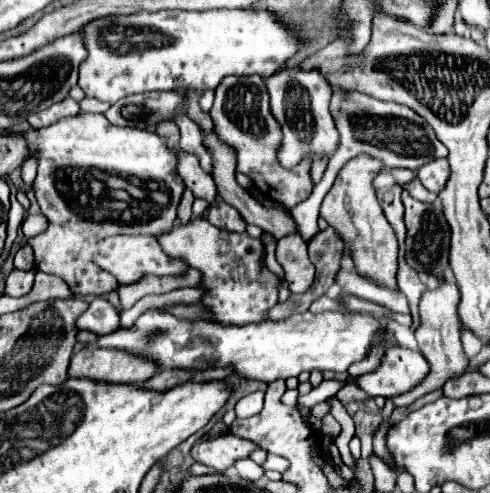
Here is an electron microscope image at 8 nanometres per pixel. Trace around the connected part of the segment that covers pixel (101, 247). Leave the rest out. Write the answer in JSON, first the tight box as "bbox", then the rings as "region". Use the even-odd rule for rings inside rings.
{"bbox":[94,236,186,284],"region":[[[110,236],[100,240],[100,244],[96,244],[94,248],[94,262],[112,272],[116,276],[116,280],[120,284],[130,284],[140,280],[142,274],[158,274],[158,276],[166,276],[166,274],[180,274],[186,270],[186,264],[180,260],[172,260],[168,258],[160,246],[160,242],[156,240],[156,236]]]}

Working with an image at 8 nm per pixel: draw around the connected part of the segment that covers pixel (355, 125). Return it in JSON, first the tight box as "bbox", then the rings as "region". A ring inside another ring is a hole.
{"bbox":[290,92,448,240],"region":[[[346,92],[346,94],[332,94],[332,102],[330,102],[330,110],[332,116],[336,120],[336,128],[340,132],[340,146],[338,150],[330,156],[328,168],[324,172],[324,178],[314,186],[312,194],[300,202],[298,206],[294,206],[290,210],[292,218],[298,224],[298,232],[300,236],[304,236],[304,240],[312,240],[320,230],[318,230],[318,212],[320,212],[320,204],[326,196],[326,192],[330,190],[332,182],[336,180],[338,170],[352,160],[354,156],[366,152],[372,158],[382,160],[386,166],[392,168],[422,168],[422,164],[428,164],[428,160],[436,160],[436,158],[446,158],[448,156],[448,148],[444,148],[444,144],[440,144],[440,140],[436,138],[436,134],[432,132],[430,124],[426,124],[412,108],[396,104],[396,102],[382,102],[376,100],[368,94],[362,92]]]}

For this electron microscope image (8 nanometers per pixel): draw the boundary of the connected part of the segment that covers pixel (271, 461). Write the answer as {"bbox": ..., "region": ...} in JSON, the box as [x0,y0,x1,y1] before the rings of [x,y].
{"bbox":[262,454,286,472],"region":[[[268,454],[268,460],[262,464],[264,470],[278,470],[278,472],[284,472],[286,470],[286,460],[276,456],[276,454]]]}

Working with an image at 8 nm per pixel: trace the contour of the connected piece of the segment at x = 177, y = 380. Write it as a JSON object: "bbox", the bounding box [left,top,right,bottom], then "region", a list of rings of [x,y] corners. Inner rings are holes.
{"bbox":[144,370,192,392],"region":[[[164,370],[160,374],[154,374],[146,384],[144,388],[146,390],[156,390],[156,392],[164,392],[164,390],[170,390],[178,384],[184,384],[192,378],[192,372],[188,370]]]}

